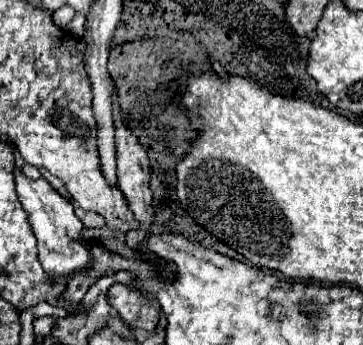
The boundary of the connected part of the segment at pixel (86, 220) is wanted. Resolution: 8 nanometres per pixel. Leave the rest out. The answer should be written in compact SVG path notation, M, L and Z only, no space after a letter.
M75 208L75 214L77 214L77 218L83 222L85 228L99 228L99 226L105 224L103 216L99 216L99 214L95 214L95 212L87 212L87 210L83 210L83 208Z

